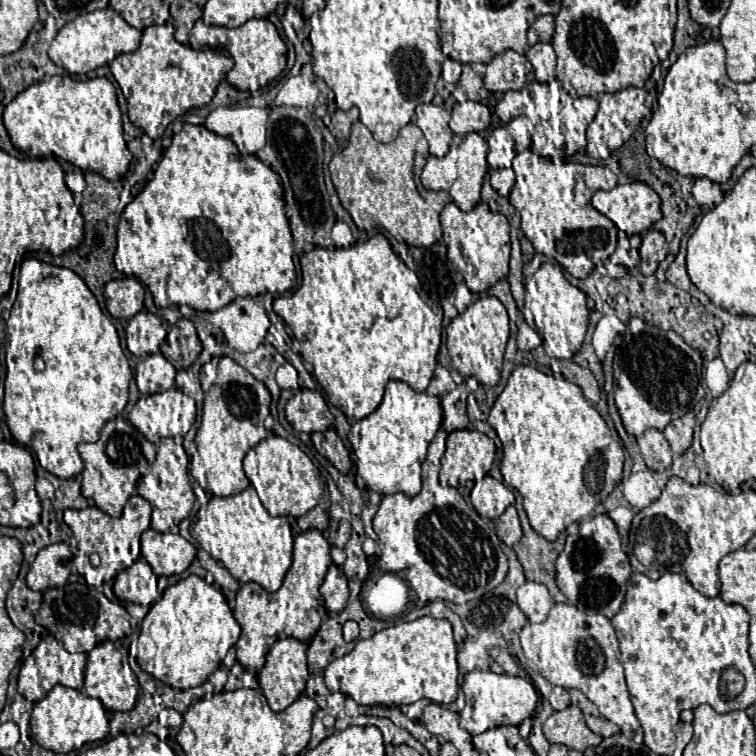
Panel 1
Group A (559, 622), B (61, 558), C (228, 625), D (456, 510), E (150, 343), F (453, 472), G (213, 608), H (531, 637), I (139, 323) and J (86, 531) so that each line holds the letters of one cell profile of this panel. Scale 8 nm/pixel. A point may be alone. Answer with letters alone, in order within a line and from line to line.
A H
B
C G
D
E I
F
J

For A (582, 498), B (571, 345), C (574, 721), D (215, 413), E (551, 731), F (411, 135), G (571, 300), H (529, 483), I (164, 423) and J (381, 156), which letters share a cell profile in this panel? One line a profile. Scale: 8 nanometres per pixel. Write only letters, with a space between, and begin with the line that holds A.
A H
B G
C E
D
F J
I

